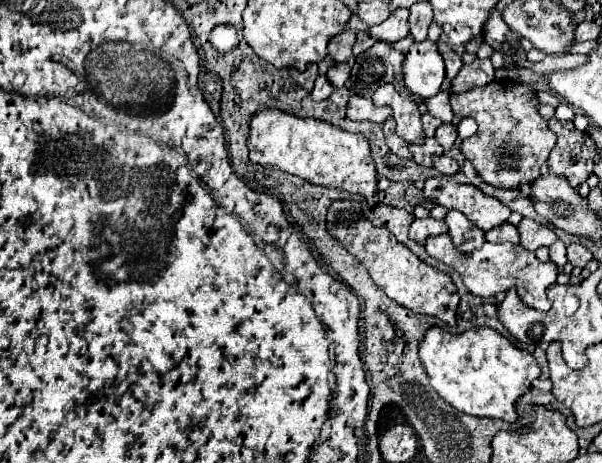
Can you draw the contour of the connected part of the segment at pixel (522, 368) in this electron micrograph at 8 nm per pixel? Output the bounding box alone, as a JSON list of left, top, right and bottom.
[419,327,541,423]

